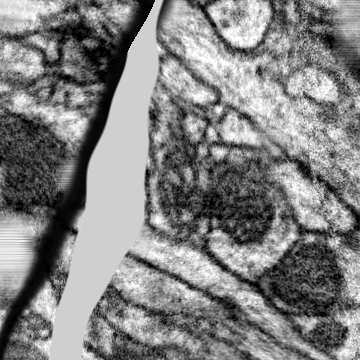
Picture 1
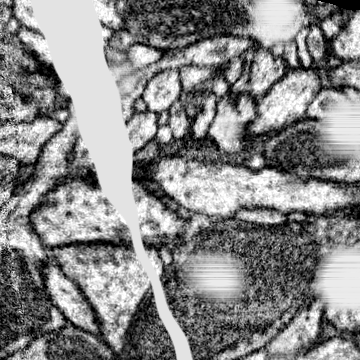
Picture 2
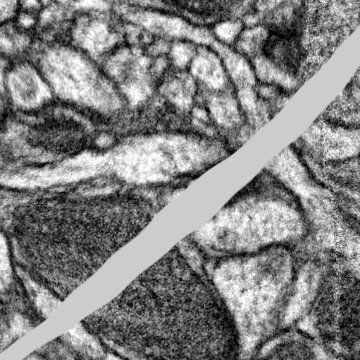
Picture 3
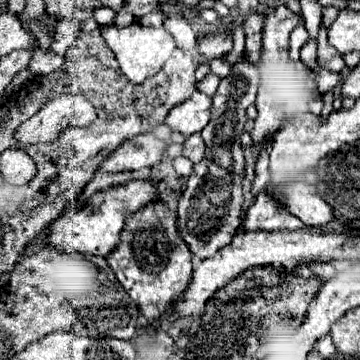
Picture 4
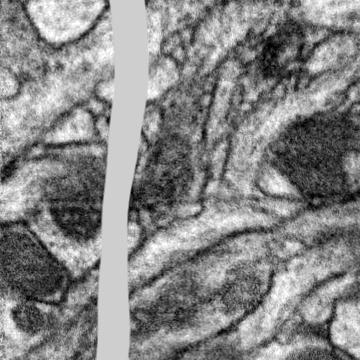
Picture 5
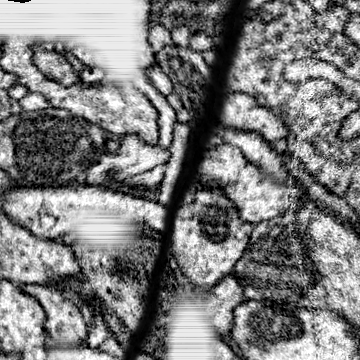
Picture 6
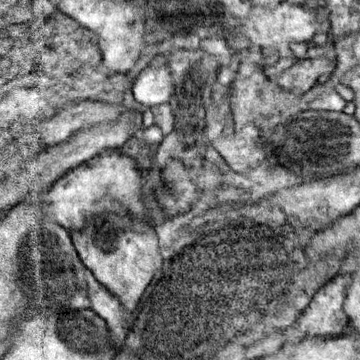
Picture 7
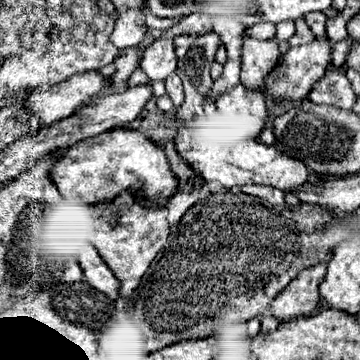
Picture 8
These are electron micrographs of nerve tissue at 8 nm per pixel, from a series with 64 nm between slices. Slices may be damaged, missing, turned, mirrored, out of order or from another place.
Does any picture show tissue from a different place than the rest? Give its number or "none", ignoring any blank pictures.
none

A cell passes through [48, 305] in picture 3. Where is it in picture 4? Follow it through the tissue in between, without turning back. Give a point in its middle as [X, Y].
[354, 334]

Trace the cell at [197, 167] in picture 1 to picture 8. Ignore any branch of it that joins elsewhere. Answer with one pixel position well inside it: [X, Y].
[195, 53]

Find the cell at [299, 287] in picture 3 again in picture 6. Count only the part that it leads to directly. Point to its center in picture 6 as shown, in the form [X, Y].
[219, 300]

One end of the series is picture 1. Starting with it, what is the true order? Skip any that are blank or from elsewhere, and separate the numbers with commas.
1, 5, 4, 6, 7, 8, 2, 3

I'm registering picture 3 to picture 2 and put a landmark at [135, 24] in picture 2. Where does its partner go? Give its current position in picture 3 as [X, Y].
[231, 0]

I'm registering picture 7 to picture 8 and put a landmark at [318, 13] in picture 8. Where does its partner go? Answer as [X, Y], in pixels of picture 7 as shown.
[301, 40]

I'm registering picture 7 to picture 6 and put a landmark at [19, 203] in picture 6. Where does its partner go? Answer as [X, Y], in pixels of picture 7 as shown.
[345, 194]

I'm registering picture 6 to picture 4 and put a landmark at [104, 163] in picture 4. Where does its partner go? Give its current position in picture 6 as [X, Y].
[268, 128]

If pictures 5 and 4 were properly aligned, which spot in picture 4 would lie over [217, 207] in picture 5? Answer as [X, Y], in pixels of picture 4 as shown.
[255, 241]

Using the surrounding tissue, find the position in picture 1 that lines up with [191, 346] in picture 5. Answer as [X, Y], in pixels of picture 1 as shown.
[153, 350]

